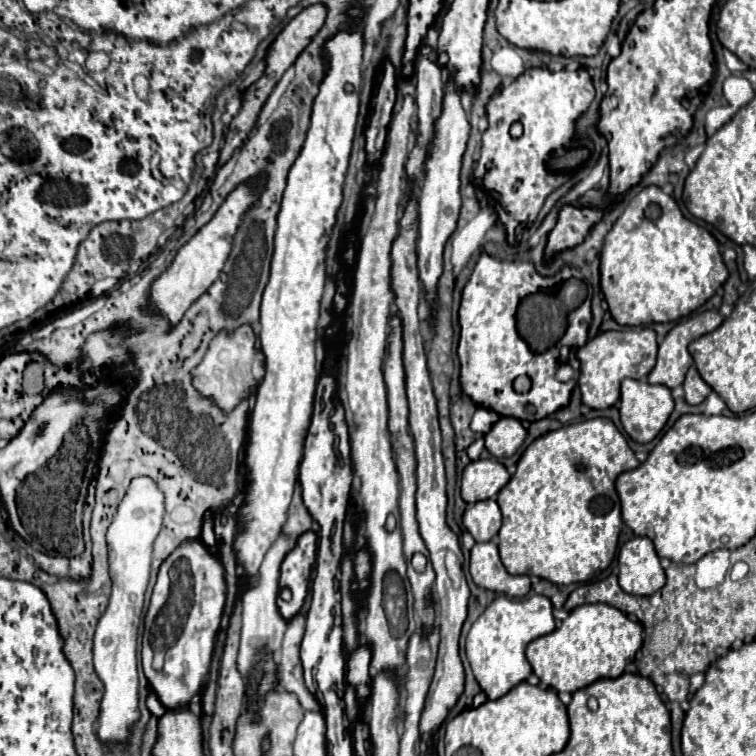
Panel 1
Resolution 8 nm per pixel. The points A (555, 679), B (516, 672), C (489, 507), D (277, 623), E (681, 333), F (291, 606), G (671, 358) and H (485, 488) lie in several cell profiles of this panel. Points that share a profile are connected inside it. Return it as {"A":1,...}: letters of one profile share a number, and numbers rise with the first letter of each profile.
{"A":1,"B":2,"C":3,"D":4,"E":5,"F":6,"G":5,"H":7}

